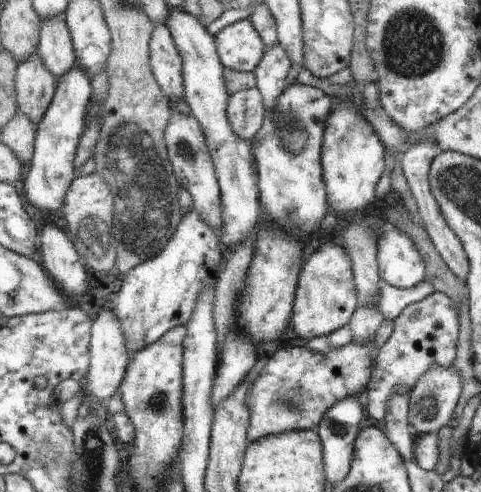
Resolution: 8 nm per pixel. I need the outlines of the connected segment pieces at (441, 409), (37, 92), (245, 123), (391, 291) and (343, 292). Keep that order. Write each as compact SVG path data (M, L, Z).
M433 365L428 372L424 372L414 388L409 391L409 419L417 434L428 434L439 431L442 426L449 424L454 416L454 408L462 394L462 378L453 366Z
M34 54L30 60L20 63L17 84L19 110L39 125L54 102L59 79L54 76L45 58Z
M246 89L229 98L229 123L242 140L251 141L260 130L265 114L265 106L260 91Z
M381 280L379 292L380 312L384 314L385 319L395 319L409 304L424 300L427 296L435 293L436 288L428 280L422 280L420 284L406 289L396 288Z
M338 240L326 242L322 244L322 248L305 258L298 276L298 288L294 294L291 326L302 340L328 336L343 326L348 326L354 311L358 308L357 298L358 290L347 250Z

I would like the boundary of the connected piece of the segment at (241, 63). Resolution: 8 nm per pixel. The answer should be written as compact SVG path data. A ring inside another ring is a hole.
M246 18L223 27L215 35L217 52L226 69L252 73L261 62L266 46L252 25Z

